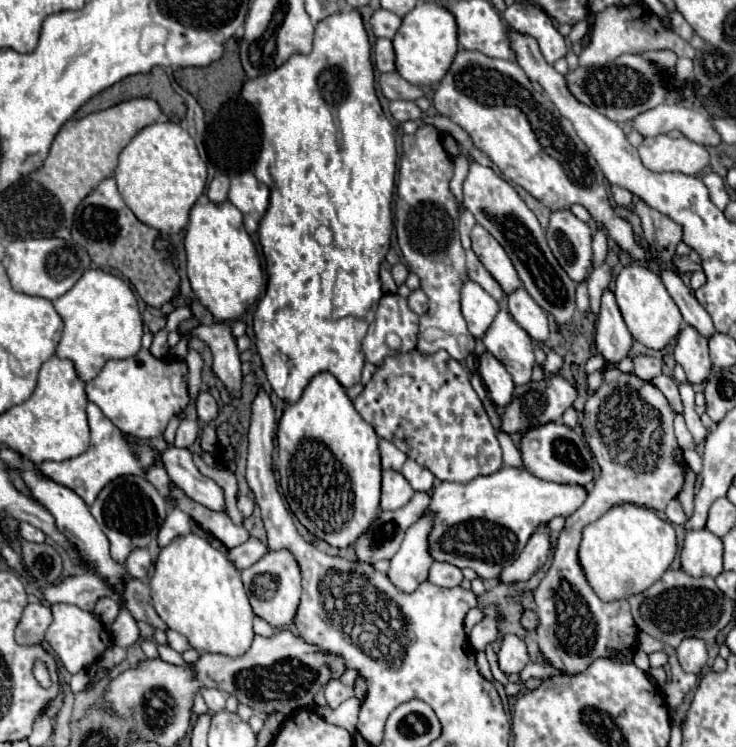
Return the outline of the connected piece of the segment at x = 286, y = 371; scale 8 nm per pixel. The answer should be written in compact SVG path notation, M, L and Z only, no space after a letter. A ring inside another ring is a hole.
M356 10L350 12L340 12L336 16L324 18L324 22L318 22L316 26L316 36L314 36L314 48L310 54L300 56L294 54L286 64L276 68L270 74L258 76L254 80L248 80L242 86L242 96L246 102L250 102L262 122L262 152L258 156L254 176L270 188L270 206L266 214L260 220L258 236L260 236L260 246L266 258L266 272L268 272L268 288L264 298L260 300L256 312L254 312L254 334L256 351L262 358L264 372L268 376L268 382L276 396L288 404L298 402L302 396L306 384L318 374L318 372L330 372L336 376L336 380L344 386L350 388L360 382L362 366L364 366L364 352L362 352L362 340L372 322L372 315L378 307L380 298L383 296L381 282L379 278L380 264L386 258L386 252L390 248L390 234L392 234L392 192L395 188L396 174L396 143L392 134L392 124L384 116L380 102L376 98L374 90L374 70L370 62L370 42L368 34L362 24L362 16ZM324 224L330 226L334 232L334 244L332 246L320 246L314 240L314 230Z

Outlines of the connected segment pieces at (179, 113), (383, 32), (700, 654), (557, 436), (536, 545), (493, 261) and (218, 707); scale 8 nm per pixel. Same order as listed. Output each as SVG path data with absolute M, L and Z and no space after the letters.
M154 68L150 74L128 76L122 82L114 84L112 88L96 94L76 112L76 118L84 118L92 112L106 110L106 108L110 108L118 102L132 100L132 98L152 98L152 100L156 100L160 104L162 112L174 122L180 122L182 116L186 114L186 106L182 106L184 100L182 100L182 96L178 96L174 92L166 72L162 68Z
M380 8L380 10L376 10L374 14L372 14L372 18L370 18L370 26L372 26L372 32L380 38L380 36L384 36L384 38L392 38L394 34L396 34L396 30L400 28L400 18L394 14L394 12L388 12L388 10L384 10L384 8Z
M686 638L676 650L678 662L684 668L684 672L700 674L700 670L706 666L708 654L706 654L706 642L698 638Z
M562 422L540 424L538 428L526 430L518 442L518 448L522 454L524 470L530 472L532 476L558 484L582 484L582 486L586 486L592 480L594 474L592 452L586 440Z
M546 524L528 540L522 554L500 572L500 582L518 584L528 582L546 562L550 560L550 544L548 544L548 528Z
M476 224L470 232L470 240L472 240L472 250L478 256L478 260L498 280L498 284L502 286L506 294L510 294L512 290L516 290L522 284L518 280L518 274L508 254L504 252L504 248L496 242L496 238L490 232L486 232L482 226Z
M202 690L200 692L202 696L204 696L204 700L206 700L206 704L208 704L208 708L212 710L212 712L222 712L224 708L226 708L226 694L222 694L220 690Z

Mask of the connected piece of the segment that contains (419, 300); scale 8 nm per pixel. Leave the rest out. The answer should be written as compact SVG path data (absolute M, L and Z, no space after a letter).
M420 288L414 290L414 292L408 296L408 304L410 304L410 308L412 308L418 316L422 316L422 314L428 312L428 298L426 298L426 294L424 294Z

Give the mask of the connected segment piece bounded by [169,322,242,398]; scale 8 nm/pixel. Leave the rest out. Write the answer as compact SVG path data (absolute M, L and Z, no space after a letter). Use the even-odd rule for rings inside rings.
M218 322L212 326L200 324L189 334L182 336L178 344L169 350L169 353L184 360L188 352L190 338L200 338L200 340L208 342L212 356L214 356L212 370L224 382L228 394L232 398L240 398L242 396L242 392L240 392L242 372L240 372L240 358L238 358L238 350L236 350L236 340L230 334L230 326L218 326Z

